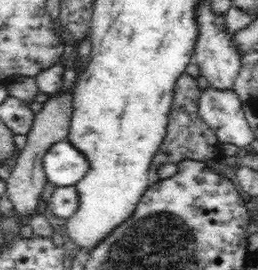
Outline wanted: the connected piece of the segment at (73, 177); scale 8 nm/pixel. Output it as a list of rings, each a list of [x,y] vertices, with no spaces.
[[[63,140],[47,150],[42,165],[48,181],[63,187],[76,186],[87,175],[89,162],[79,148],[71,145],[69,140]]]

